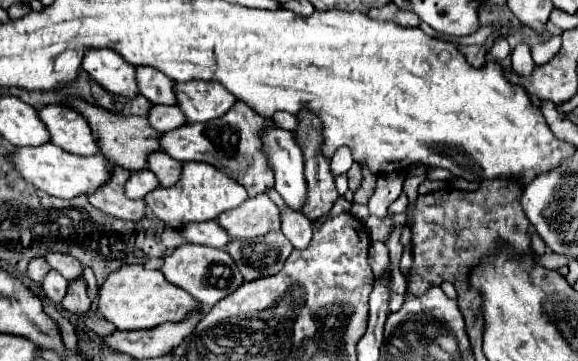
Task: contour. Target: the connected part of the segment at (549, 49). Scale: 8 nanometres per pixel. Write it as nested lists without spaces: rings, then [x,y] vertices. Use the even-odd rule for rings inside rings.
[[[555,36],[546,43],[537,43],[532,45],[530,48],[534,62],[537,65],[547,63],[559,52],[561,43],[561,36]]]

